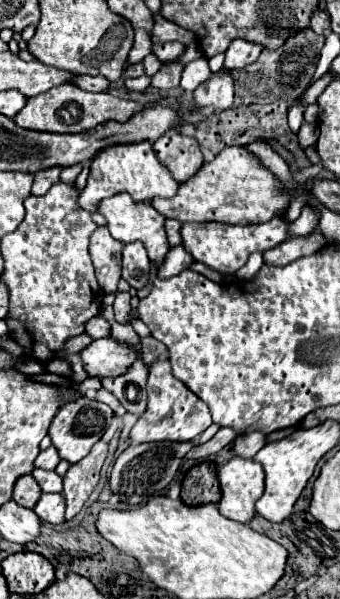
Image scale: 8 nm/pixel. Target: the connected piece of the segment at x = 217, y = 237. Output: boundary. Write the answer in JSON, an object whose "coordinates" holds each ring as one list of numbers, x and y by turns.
{"coordinates":[[284,211,276,213,270,221,254,223,254,225,230,225,230,223,184,223,182,233,182,245,184,249,206,267,218,271,218,273,236,273,242,269,252,253,264,253,268,249,274,249,276,245,284,243,288,239,288,221]]}

